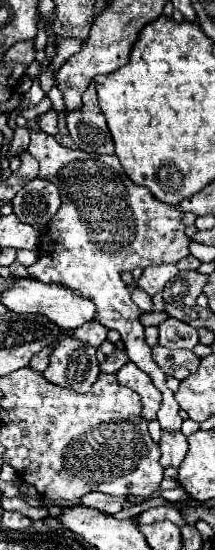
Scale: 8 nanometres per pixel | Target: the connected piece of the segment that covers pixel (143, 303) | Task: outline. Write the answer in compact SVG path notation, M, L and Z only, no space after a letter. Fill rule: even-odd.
M135 287L133 291L131 291L131 299L133 299L133 303L141 309L141 311L151 311L151 297L143 291L143 289L139 289L139 287Z

